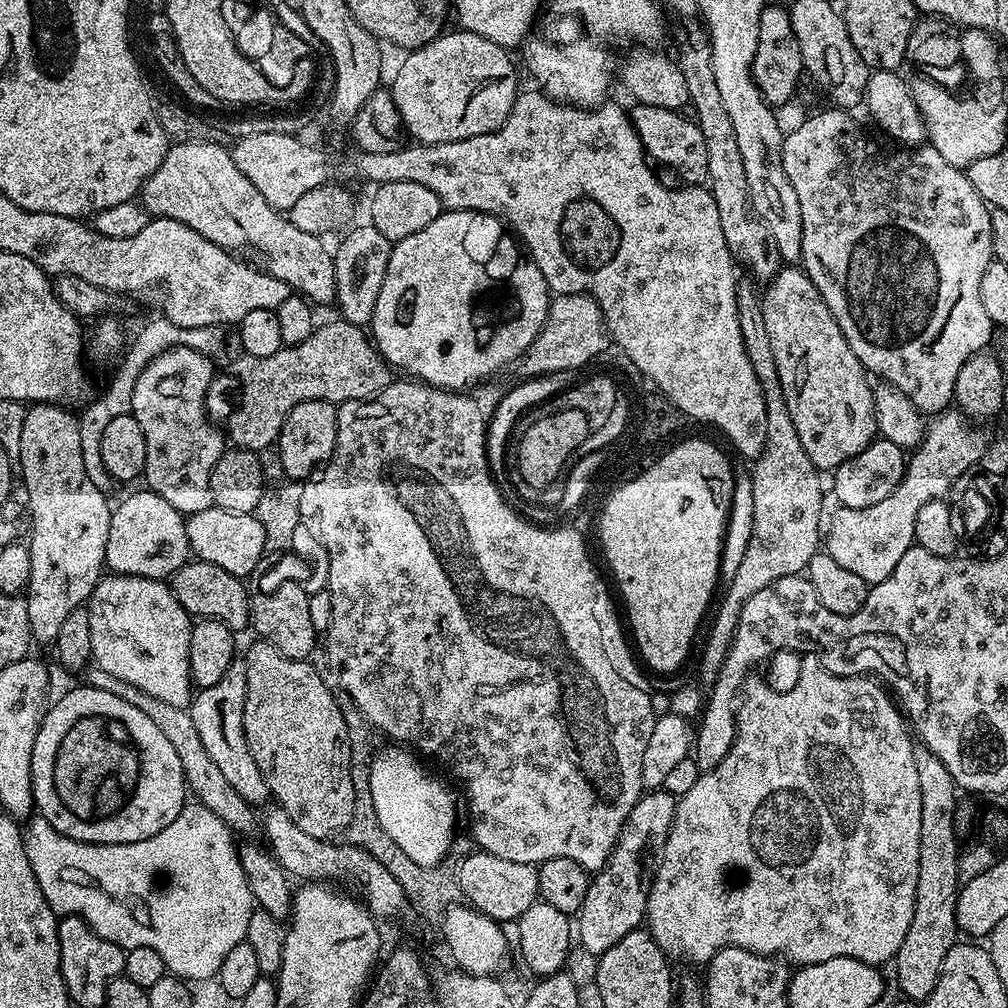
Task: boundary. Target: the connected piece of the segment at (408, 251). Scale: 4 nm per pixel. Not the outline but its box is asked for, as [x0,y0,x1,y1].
[370,211,550,390]

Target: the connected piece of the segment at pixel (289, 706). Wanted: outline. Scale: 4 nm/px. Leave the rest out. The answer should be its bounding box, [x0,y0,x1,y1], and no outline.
[242,639,358,840]

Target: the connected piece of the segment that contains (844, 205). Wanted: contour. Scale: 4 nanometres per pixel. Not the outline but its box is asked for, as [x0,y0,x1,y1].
[782,106,994,414]

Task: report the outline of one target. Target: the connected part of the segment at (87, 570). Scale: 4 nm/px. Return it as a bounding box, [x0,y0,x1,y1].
[18,404,113,645]

